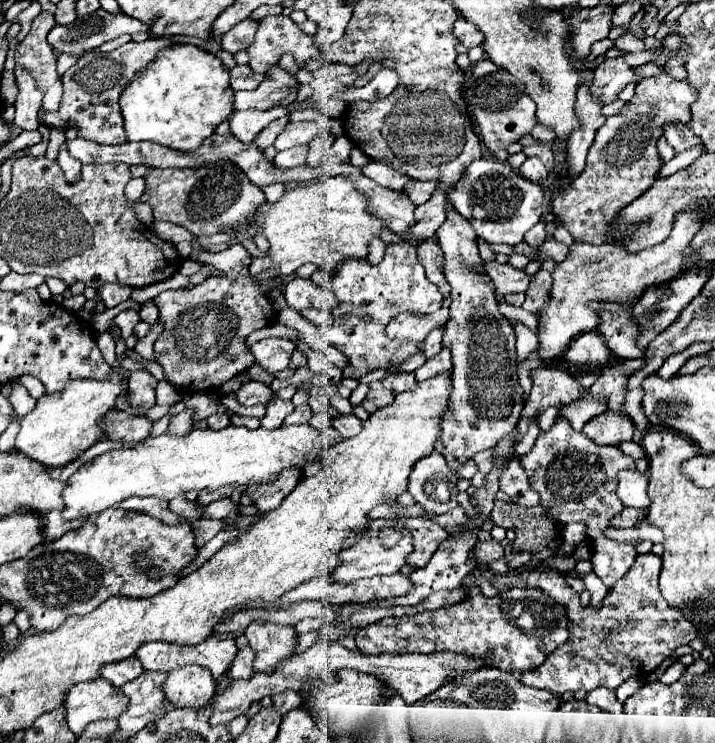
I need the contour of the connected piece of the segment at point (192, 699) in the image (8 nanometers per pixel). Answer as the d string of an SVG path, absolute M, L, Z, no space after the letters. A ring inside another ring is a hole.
M182 666L168 674L164 682L166 698L176 706L206 706L216 692L216 680L208 668Z

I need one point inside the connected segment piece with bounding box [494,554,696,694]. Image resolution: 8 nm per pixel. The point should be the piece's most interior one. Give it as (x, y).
(635, 630)

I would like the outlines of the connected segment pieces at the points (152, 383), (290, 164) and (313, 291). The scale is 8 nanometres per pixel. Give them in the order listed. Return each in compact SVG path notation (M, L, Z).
M136 370L132 372L132 394L130 394L130 406L132 408L152 408L156 404L156 384L158 380L146 372L146 370Z
M296 146L296 148L290 148L290 150L278 152L274 162L278 166L284 166L284 168L294 168L294 166L300 164L300 158L302 158L302 164L306 162L306 154L308 154L308 146Z
M292 278L286 288L286 302L294 310L304 310L304 308L316 308L316 310L332 310L332 294L330 290L324 290L312 280L304 278Z

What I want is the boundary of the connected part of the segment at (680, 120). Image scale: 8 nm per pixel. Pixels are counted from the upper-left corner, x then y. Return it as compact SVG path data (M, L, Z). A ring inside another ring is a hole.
M662 72L640 80L640 84L636 84L634 98L622 106L620 114L606 118L588 150L584 172L552 202L556 218L562 220L562 226L572 234L574 242L600 246L608 240L608 236L604 236L604 224L608 224L608 220L612 220L624 204L630 204L636 196L640 196L640 192L646 192L660 176L664 160L660 158L656 144L664 134L664 126L688 124L694 100L696 92L688 80L676 80Z

